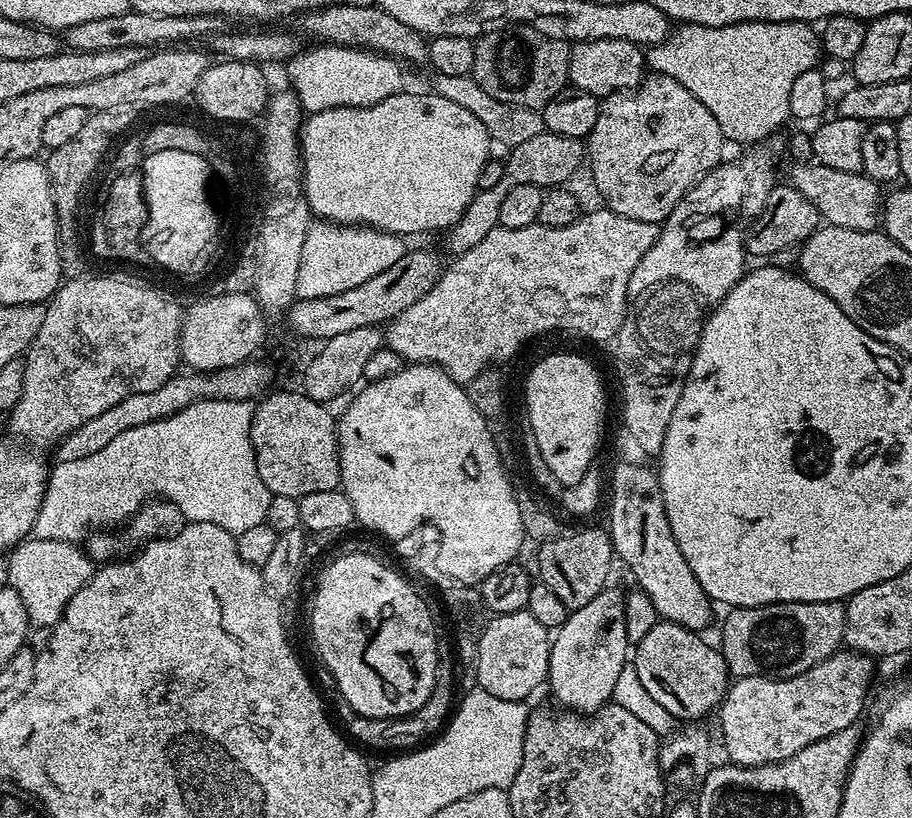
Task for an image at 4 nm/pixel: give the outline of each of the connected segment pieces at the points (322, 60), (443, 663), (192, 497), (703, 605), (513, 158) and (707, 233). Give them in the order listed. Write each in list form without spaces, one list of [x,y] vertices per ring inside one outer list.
[[[321,43],[316,48],[305,47],[292,60],[287,61],[288,80],[291,91],[300,100],[305,113],[321,112],[331,108],[369,108],[391,96],[405,91],[404,72],[401,61],[381,56],[378,52],[369,52],[367,48],[343,48],[337,44]]]
[[[444,642],[437,643],[436,653],[441,658],[440,665],[436,671],[436,685],[430,694],[430,698],[426,698],[426,702],[422,702],[422,706],[418,706],[418,710],[414,710],[408,716],[399,716],[389,720],[348,714],[348,717],[344,720],[345,725],[343,724],[343,727],[346,729],[347,735],[361,749],[369,750],[368,748],[373,748],[376,752],[388,752],[384,754],[411,752],[421,747],[425,742],[431,741],[443,729],[444,725],[448,723],[450,713],[454,708],[454,696],[452,700],[454,672],[452,676],[452,664],[448,661],[450,658],[453,659],[454,656],[453,645],[451,643],[444,644]]]
[[[199,400],[161,420],[122,430],[114,442],[98,450],[98,454],[90,454],[90,458],[56,464],[48,474],[48,489],[34,529],[35,539],[83,541],[93,530],[131,521],[140,505],[152,497],[178,506],[185,521],[214,522],[214,526],[222,526],[222,530],[233,534],[263,524],[273,494],[266,482],[258,478],[258,462],[250,438],[253,411],[253,405],[247,400]]]
[[[618,463],[610,472],[610,500],[606,531],[612,537],[612,551],[636,579],[635,587],[654,602],[654,610],[660,620],[669,620],[692,632],[703,633],[712,620],[713,601],[702,590],[690,562],[682,558],[678,542],[670,530],[666,518],[666,506],[662,502],[662,490],[655,471],[643,463]]]
[[[546,130],[535,138],[529,138],[519,146],[514,146],[507,154],[509,156],[504,160],[501,180],[490,190],[477,191],[470,206],[466,206],[462,218],[458,218],[458,222],[454,222],[443,233],[444,244],[452,251],[453,257],[461,256],[466,250],[478,246],[478,242],[482,242],[482,238],[486,238],[490,230],[498,227],[502,201],[506,198],[506,194],[510,194],[510,190],[514,190],[514,186],[529,184],[547,190],[567,185],[568,179],[585,163],[586,144],[584,140],[566,138],[566,134],[554,134]]]
[[[773,134],[767,140],[749,147],[745,156],[729,164],[721,162],[706,173],[664,219],[654,246],[642,254],[642,262],[638,262],[638,266],[634,266],[634,274],[630,274],[628,310],[624,314],[620,334],[614,341],[616,376],[620,379],[620,400],[624,403],[622,425],[634,434],[646,454],[658,454],[662,450],[666,426],[670,426],[674,406],[678,406],[682,386],[688,379],[692,353],[696,351],[696,344],[704,332],[705,320],[744,277],[748,229],[766,206],[766,198],[770,198],[778,183],[776,159],[786,152],[780,138]]]

